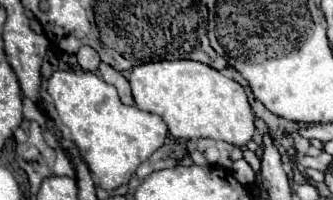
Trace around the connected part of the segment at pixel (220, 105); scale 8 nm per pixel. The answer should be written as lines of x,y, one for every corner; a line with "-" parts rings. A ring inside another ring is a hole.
198,61
144,63
132,69
130,85
136,107
158,113
166,121
168,133
176,139
208,137
242,147
256,131
254,113
244,87
210,65

